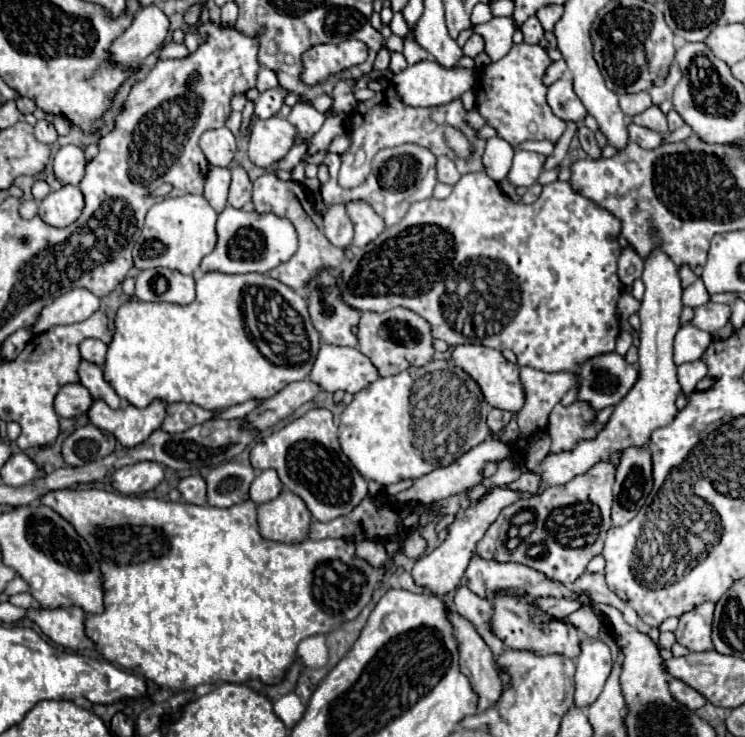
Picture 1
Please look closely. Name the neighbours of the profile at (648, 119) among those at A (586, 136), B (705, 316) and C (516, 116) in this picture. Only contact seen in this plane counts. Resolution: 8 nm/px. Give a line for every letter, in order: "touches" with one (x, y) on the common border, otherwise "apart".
A: apart
B: apart
C: apart

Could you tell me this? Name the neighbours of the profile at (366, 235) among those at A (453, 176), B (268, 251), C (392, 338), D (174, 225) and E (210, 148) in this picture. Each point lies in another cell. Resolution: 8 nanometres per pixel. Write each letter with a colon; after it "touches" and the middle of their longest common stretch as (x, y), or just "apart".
A: apart
B: apart
C: apart
D: apart
E: apart

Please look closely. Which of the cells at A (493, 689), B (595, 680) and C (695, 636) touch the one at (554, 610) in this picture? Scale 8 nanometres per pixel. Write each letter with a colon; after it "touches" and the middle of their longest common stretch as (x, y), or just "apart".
A: apart
B: apart
C: apart

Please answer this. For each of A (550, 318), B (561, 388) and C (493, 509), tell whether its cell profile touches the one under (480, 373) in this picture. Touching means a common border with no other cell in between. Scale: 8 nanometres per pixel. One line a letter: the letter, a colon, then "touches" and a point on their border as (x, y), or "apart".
A: touches (477, 344)
B: touches (523, 390)
C: apart

